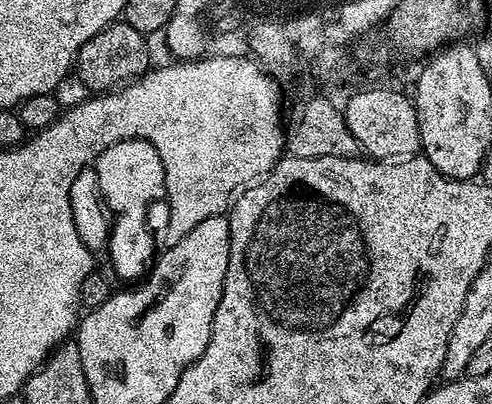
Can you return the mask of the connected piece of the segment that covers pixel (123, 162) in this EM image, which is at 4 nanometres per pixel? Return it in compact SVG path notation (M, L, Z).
M125 139L107 147L93 167L98 191L113 217L107 239L107 259L115 274L119 271L119 264L123 264L123 272L117 276L120 281L138 281L150 271L157 254L156 237L146 222L146 213L151 203L166 197L167 176L164 174L164 163L151 143L143 139Z

